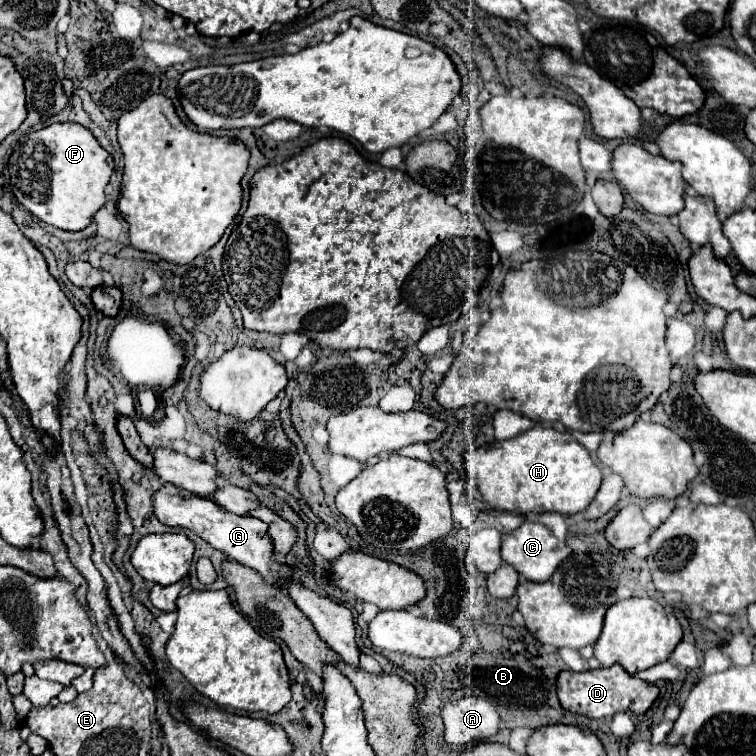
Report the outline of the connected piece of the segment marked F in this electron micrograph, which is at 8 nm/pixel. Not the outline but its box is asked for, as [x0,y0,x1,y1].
[8,122,112,230]

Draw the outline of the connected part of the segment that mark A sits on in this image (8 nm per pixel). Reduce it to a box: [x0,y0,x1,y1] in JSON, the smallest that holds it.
[442,696,500,744]

